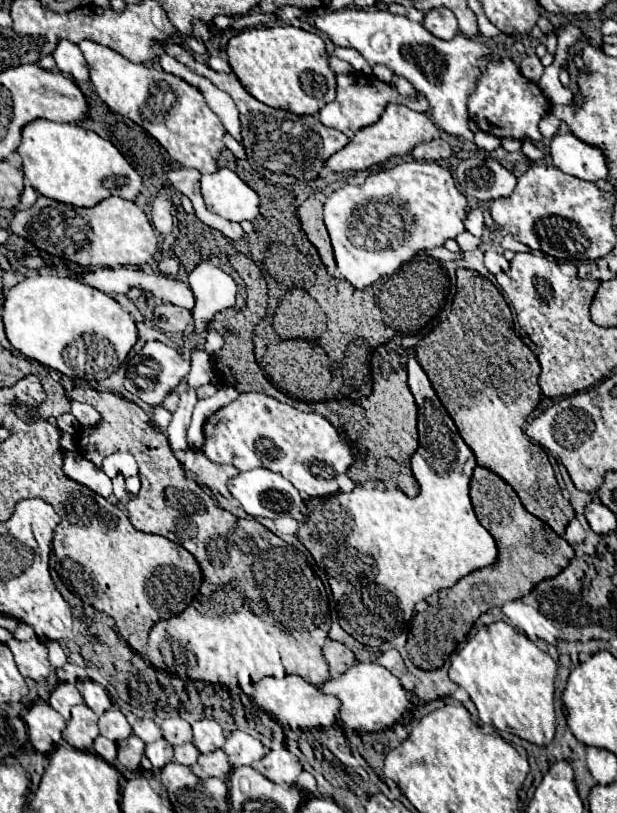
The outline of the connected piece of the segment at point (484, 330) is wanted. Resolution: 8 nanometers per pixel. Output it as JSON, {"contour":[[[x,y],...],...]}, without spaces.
{"contour":[[[456,269],[456,295],[454,295],[450,315],[432,333],[420,339],[414,351],[438,399],[444,403],[446,411],[454,419],[460,431],[460,437],[476,455],[478,465],[500,475],[516,491],[522,505],[532,515],[546,521],[558,535],[564,535],[566,525],[574,519],[574,509],[562,497],[562,491],[554,477],[548,455],[538,443],[532,443],[530,437],[522,429],[526,425],[528,415],[538,407],[540,397],[542,397],[540,387],[538,387],[540,365],[538,365],[536,355],[514,333],[512,313],[502,293],[492,285],[490,279],[482,277],[480,273],[472,269]]]}

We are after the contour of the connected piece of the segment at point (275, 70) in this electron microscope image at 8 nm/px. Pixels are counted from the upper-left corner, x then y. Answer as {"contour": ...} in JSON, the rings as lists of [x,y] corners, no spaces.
{"contour":[[[276,25],[276,27],[252,27],[244,29],[242,33],[234,35],[228,41],[226,47],[228,63],[232,71],[236,73],[242,87],[256,97],[258,101],[276,107],[286,109],[296,115],[318,115],[322,105],[332,101],[336,97],[336,75],[328,65],[328,53],[324,47],[324,41],[316,33],[308,33],[304,29],[296,29],[292,25]]]}

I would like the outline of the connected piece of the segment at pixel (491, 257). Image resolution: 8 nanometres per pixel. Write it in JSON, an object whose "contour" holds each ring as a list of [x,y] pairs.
{"contour":[[[488,251],[484,256],[485,267],[494,275],[500,272],[506,272],[510,267],[510,262],[505,259],[503,254],[494,251]]]}

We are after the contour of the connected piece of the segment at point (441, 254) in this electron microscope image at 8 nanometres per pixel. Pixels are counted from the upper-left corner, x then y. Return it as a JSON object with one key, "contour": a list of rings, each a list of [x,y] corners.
{"contour":[[[436,247],[436,249],[428,249],[428,251],[424,251],[426,255],[430,255],[430,257],[434,257],[434,259],[438,259],[438,261],[454,261],[454,259],[458,259],[460,257],[460,253],[450,253],[448,249],[444,249],[444,247]]]}

